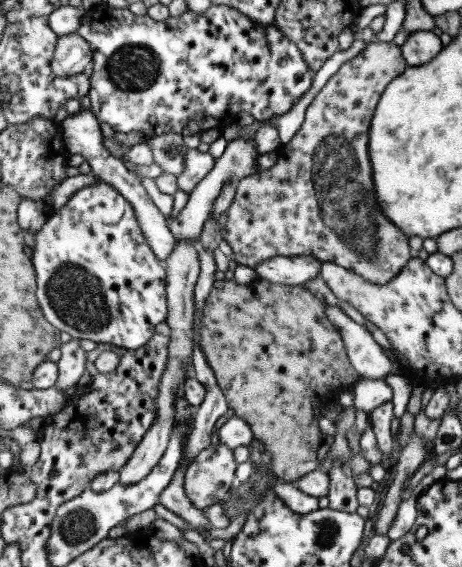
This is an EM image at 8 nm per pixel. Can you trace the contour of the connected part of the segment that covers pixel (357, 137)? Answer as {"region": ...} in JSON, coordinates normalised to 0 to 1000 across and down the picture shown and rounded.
{"region":[[[810,67],[777,95],[742,109],[701,155],[682,164],[660,196],[652,226],[630,249],[604,261],[600,287],[548,312],[526,312],[515,319],[483,409],[513,466],[548,473],[591,453],[673,451],[764,476],[786,494],[816,503],[838,501],[872,476],[892,455],[883,427],[887,416],[833,386],[812,358],[799,280],[799,226],[825,164],[881,120],[866,79]]]}

